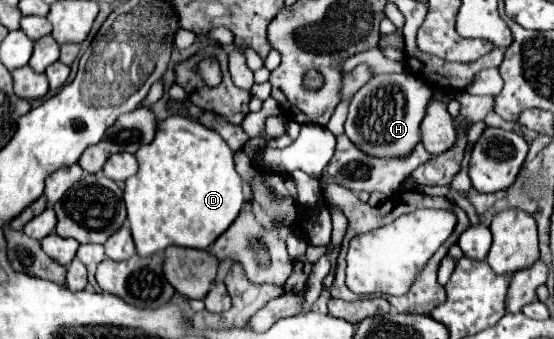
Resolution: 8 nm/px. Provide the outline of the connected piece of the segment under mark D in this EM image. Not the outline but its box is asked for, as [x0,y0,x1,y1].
[124,116,244,256]

